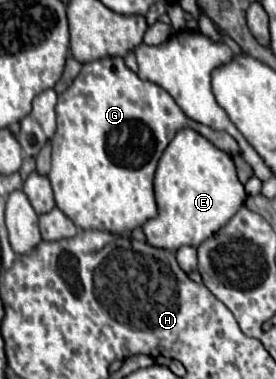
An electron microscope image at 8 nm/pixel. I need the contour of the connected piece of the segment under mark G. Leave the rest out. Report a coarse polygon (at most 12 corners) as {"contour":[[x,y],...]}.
{"contour":[[121,57],[59,95],[49,181],[81,229],[157,215],[195,123]]}

